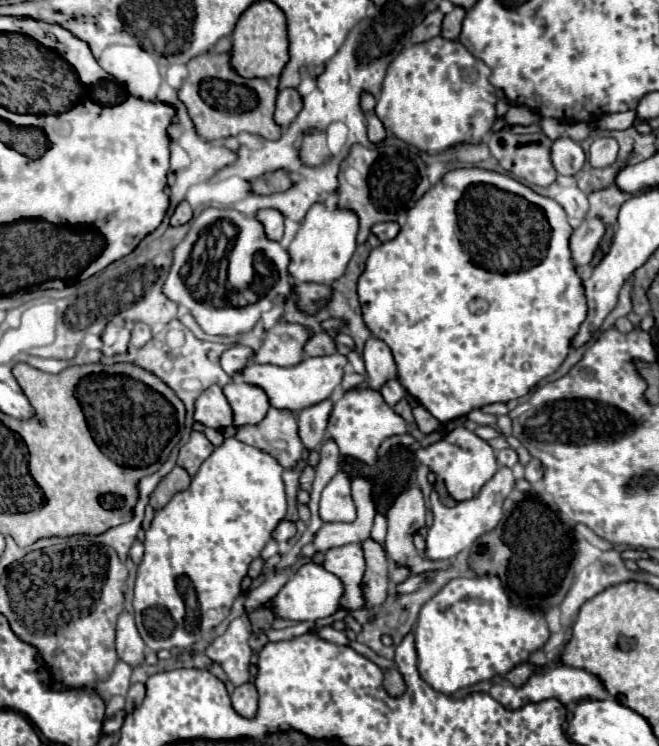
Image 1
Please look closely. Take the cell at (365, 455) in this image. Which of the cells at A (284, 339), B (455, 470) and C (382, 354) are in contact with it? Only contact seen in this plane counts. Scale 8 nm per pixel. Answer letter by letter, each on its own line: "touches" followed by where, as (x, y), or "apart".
A: apart
B: apart
C: touches (373, 388)

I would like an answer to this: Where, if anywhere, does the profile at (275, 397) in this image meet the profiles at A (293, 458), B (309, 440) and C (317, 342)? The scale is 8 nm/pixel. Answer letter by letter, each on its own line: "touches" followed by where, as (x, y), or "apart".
A: touches (284, 409)
B: touches (312, 405)
C: touches (322, 355)

